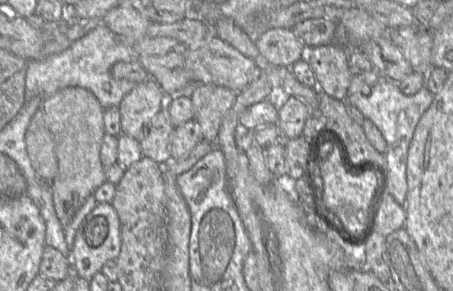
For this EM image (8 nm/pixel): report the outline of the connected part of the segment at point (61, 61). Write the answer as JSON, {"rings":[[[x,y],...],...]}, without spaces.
{"rings":[[[103,23],[98,24],[64,51],[42,60],[27,60],[24,102],[34,96],[45,99],[65,87],[78,86],[91,91],[103,109],[119,106],[122,99],[137,83],[126,79],[115,79],[110,69],[118,61],[134,60],[137,60],[137,55],[131,45]]]}

